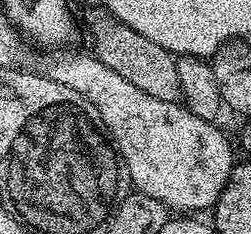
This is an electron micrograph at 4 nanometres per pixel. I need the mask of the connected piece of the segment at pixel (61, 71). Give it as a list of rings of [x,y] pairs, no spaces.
[[[92,53],[65,54],[35,66],[36,73],[64,84],[95,104],[125,167],[132,189],[155,196],[173,212],[208,211],[218,200],[235,165],[233,146],[216,121],[200,119],[180,101],[155,100],[111,72]]]

